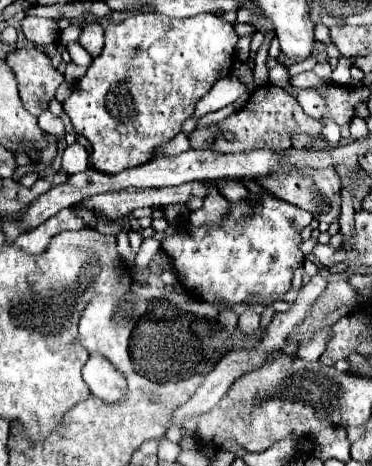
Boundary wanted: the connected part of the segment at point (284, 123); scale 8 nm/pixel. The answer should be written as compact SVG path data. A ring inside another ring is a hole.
M264 84L256 86L254 92L250 94L248 102L244 108L228 116L226 120L216 124L216 136L212 138L210 150L212 152L244 152L244 150L254 150L254 148L270 148L270 150L286 150L292 146L290 138L292 134L310 134L318 136L322 130L322 120L314 120L308 114L302 112L302 106L298 100L284 88L274 86L274 84ZM224 132L232 132L236 138L228 142L224 138Z

